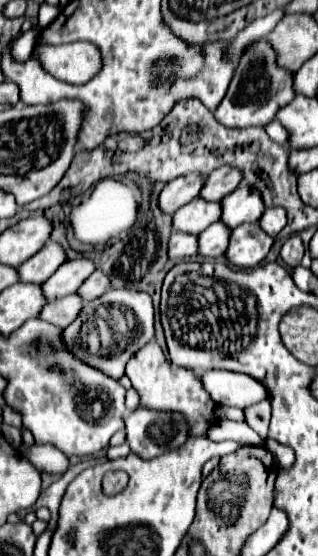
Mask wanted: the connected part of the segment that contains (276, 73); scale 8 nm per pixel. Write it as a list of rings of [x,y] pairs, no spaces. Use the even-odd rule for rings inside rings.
[[[268,39],[250,43],[244,49],[244,53],[236,65],[230,87],[228,87],[222,103],[214,111],[214,117],[222,125],[228,125],[228,127],[252,127],[252,125],[264,127],[276,117],[276,113],[284,105],[288,105],[296,97],[296,93],[292,89],[292,81],[294,81],[292,71],[278,65],[278,53],[268,43]]]

